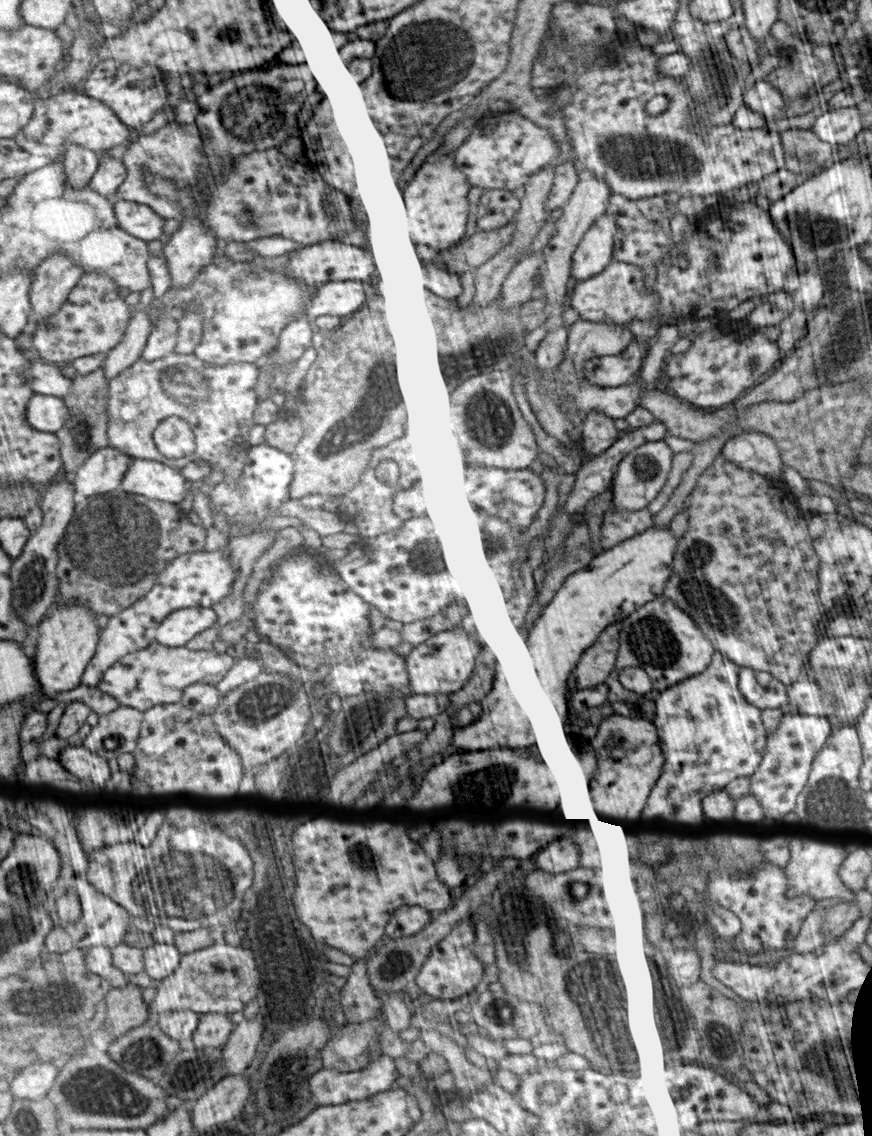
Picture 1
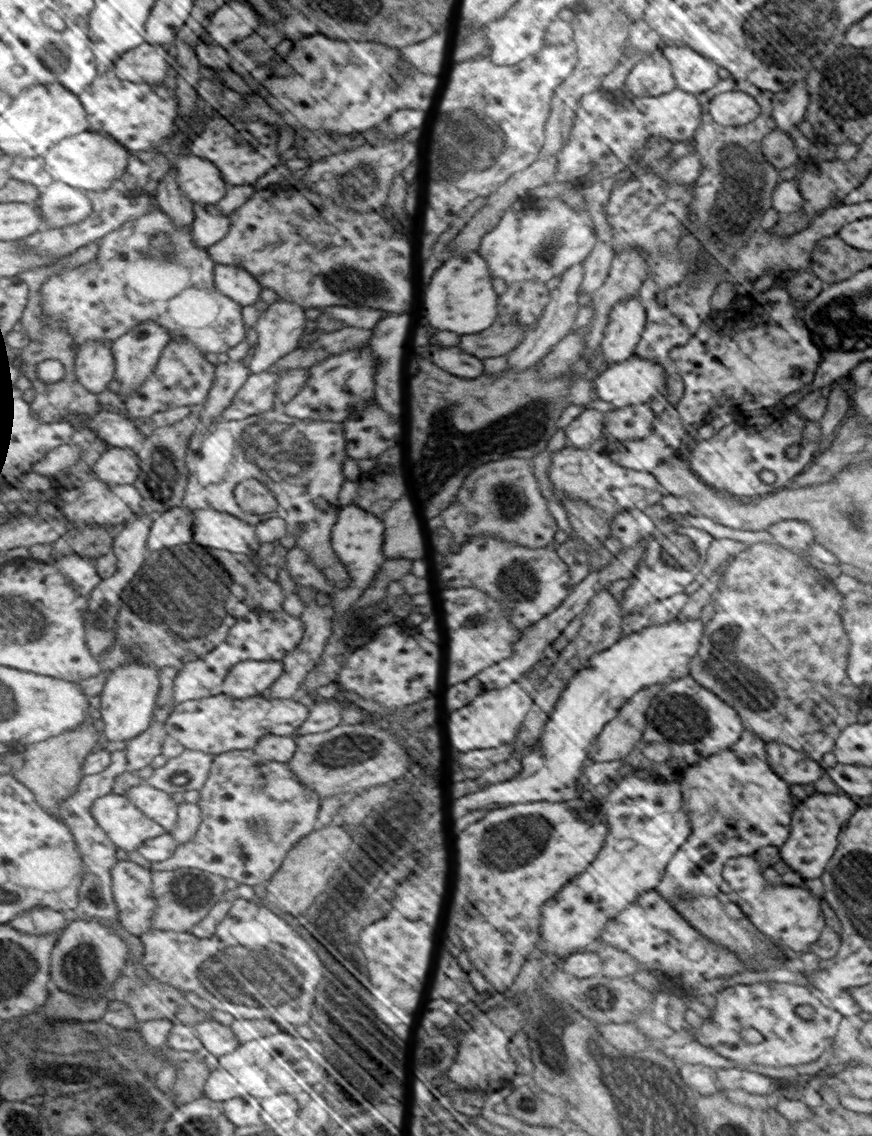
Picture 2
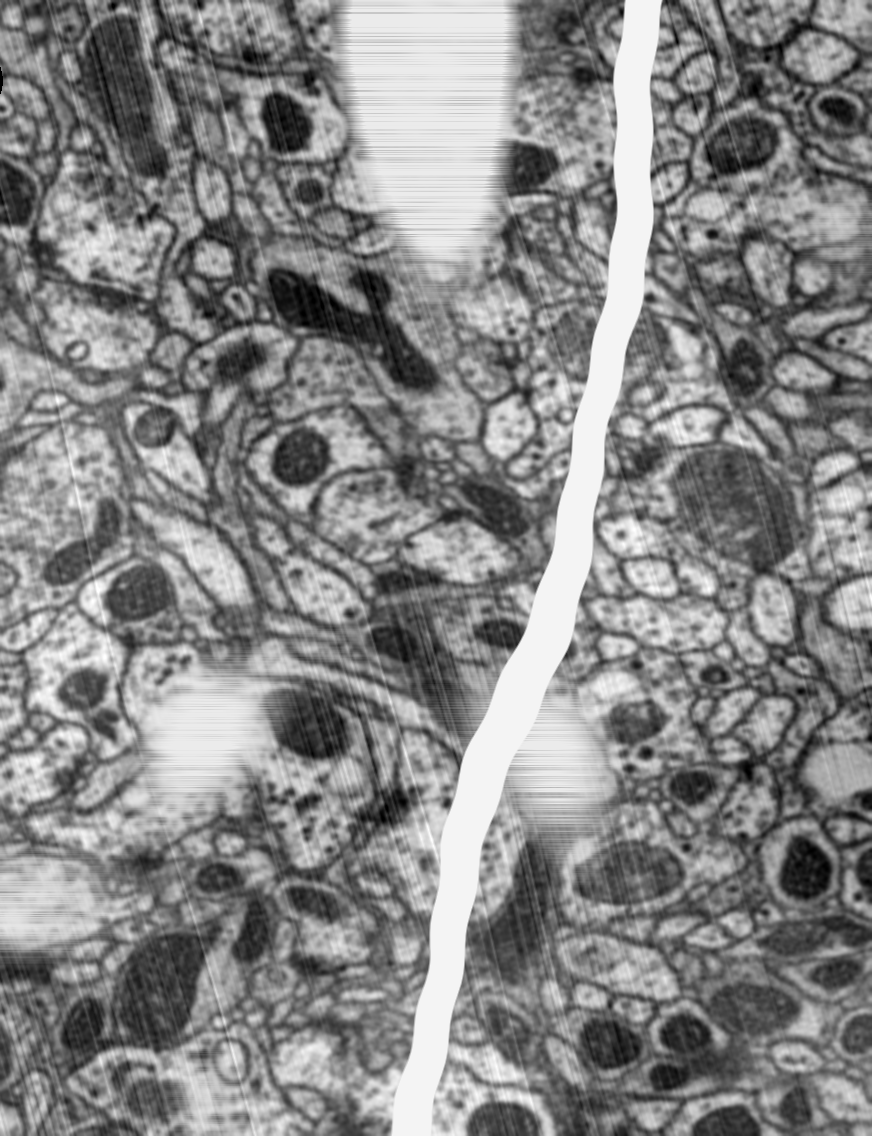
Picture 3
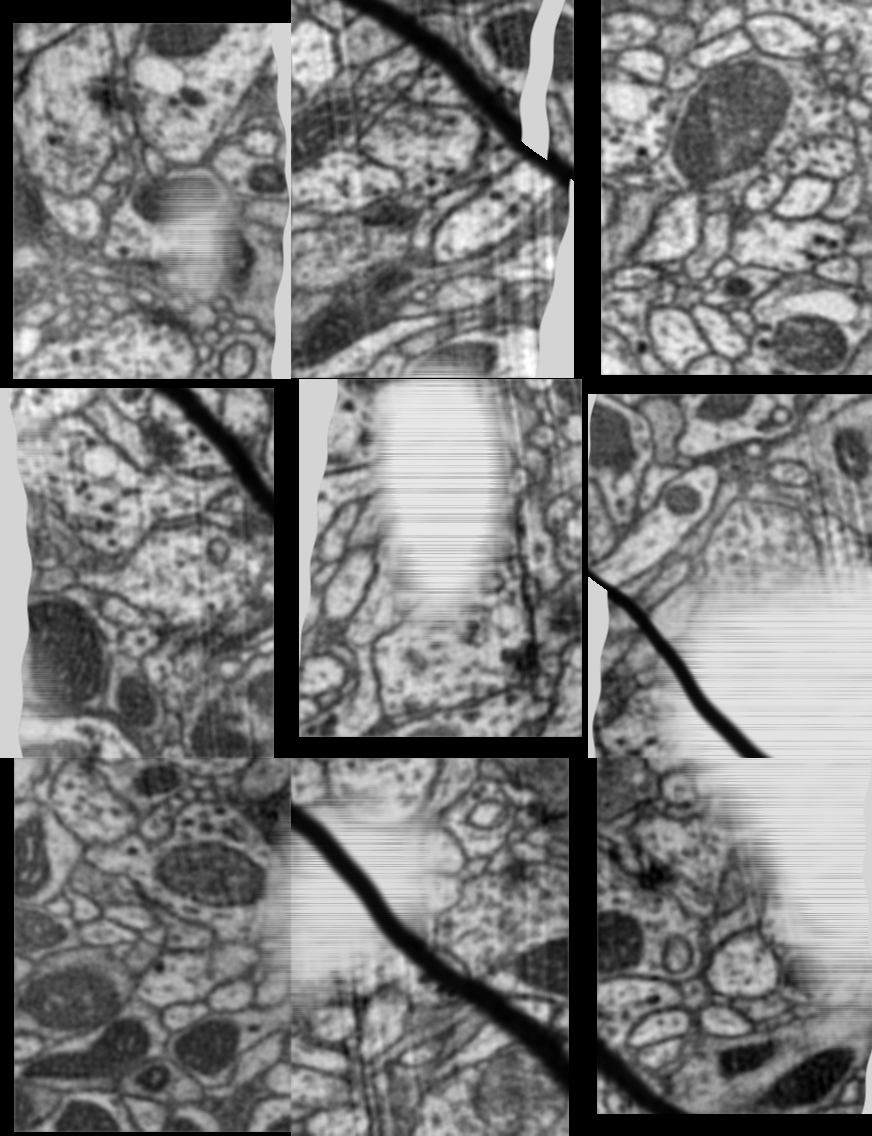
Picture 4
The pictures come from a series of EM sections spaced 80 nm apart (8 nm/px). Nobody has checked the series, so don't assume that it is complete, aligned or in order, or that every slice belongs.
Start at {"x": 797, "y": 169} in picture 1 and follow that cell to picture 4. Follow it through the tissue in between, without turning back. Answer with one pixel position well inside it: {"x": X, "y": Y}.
{"x": 571, "y": 556}

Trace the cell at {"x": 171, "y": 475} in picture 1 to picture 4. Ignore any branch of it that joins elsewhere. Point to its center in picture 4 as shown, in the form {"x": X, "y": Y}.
{"x": 777, "y": 36}

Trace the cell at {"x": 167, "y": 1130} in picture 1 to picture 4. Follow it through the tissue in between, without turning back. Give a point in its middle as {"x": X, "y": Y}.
{"x": 149, "y": 1116}

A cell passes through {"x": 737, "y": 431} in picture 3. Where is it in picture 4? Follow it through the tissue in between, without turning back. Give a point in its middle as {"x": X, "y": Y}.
{"x": 709, "y": 54}

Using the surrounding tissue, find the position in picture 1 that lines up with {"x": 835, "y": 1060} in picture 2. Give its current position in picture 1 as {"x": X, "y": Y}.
{"x": 814, "y": 947}

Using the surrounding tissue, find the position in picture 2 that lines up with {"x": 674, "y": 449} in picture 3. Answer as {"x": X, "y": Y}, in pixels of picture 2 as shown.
{"x": 226, "y": 552}

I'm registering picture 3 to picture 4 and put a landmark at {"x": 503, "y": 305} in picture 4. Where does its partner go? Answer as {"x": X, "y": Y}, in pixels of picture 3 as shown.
{"x": 274, "y": 659}

